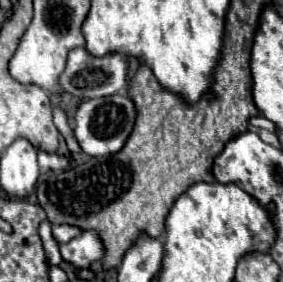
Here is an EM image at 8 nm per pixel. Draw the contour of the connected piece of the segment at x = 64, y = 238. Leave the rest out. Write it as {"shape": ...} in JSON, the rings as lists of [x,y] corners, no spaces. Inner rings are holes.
{"shape":[[[61,224],[61,226],[53,226],[53,238],[57,244],[67,244],[69,240],[77,238],[83,230],[79,226],[69,226],[69,224]]]}

